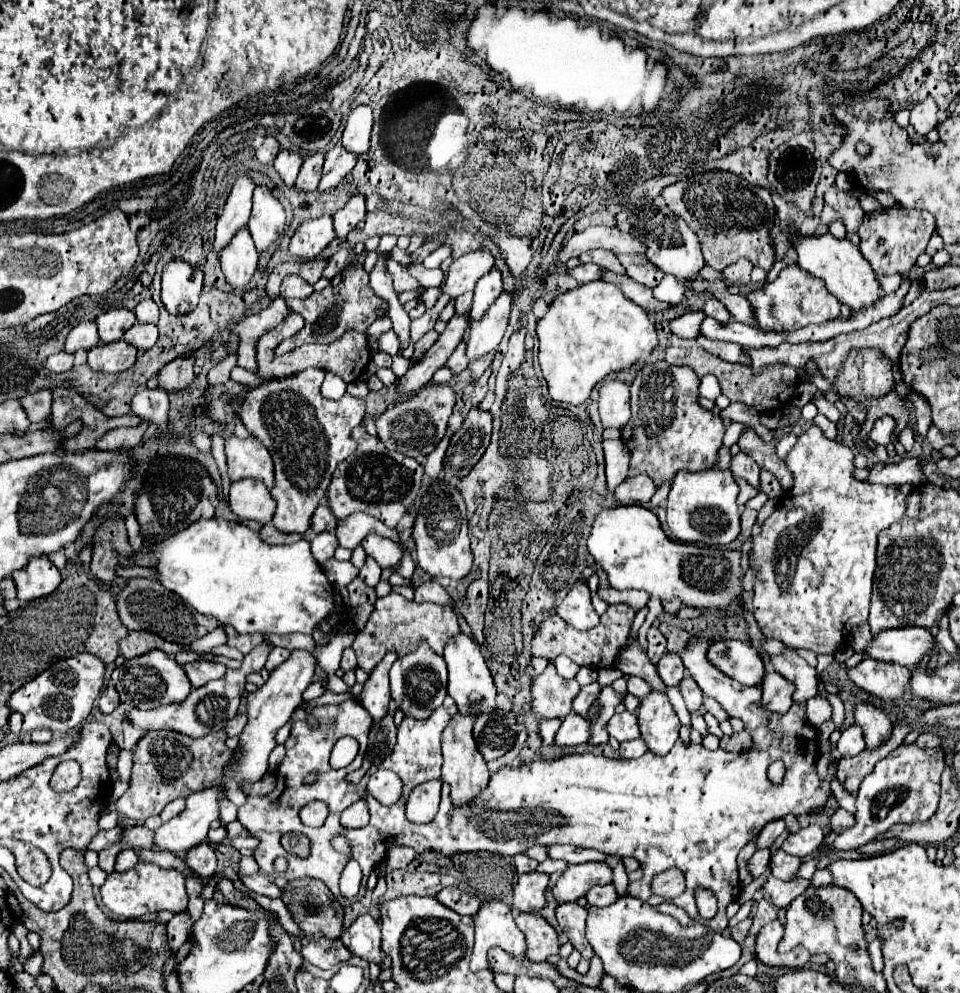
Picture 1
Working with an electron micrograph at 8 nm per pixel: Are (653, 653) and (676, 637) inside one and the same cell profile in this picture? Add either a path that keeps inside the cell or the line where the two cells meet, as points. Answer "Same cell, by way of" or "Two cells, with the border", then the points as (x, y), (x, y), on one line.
Two cells, with the border (659, 629), (662, 632), (662, 635), (664, 635), (664, 637), (666, 638), (667, 652)

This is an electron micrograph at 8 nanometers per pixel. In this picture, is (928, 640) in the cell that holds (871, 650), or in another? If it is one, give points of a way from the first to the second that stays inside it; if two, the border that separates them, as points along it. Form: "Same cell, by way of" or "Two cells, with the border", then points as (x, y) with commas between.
Same cell, by way of (885, 653)

